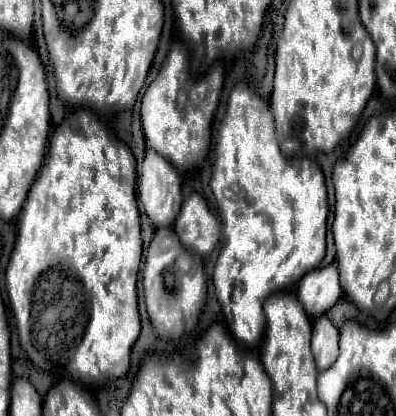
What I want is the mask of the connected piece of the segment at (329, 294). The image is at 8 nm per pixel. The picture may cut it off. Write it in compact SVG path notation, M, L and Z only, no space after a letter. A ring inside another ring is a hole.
M336 263L308 271L296 287L296 295L310 317L324 315L342 295L340 269Z

